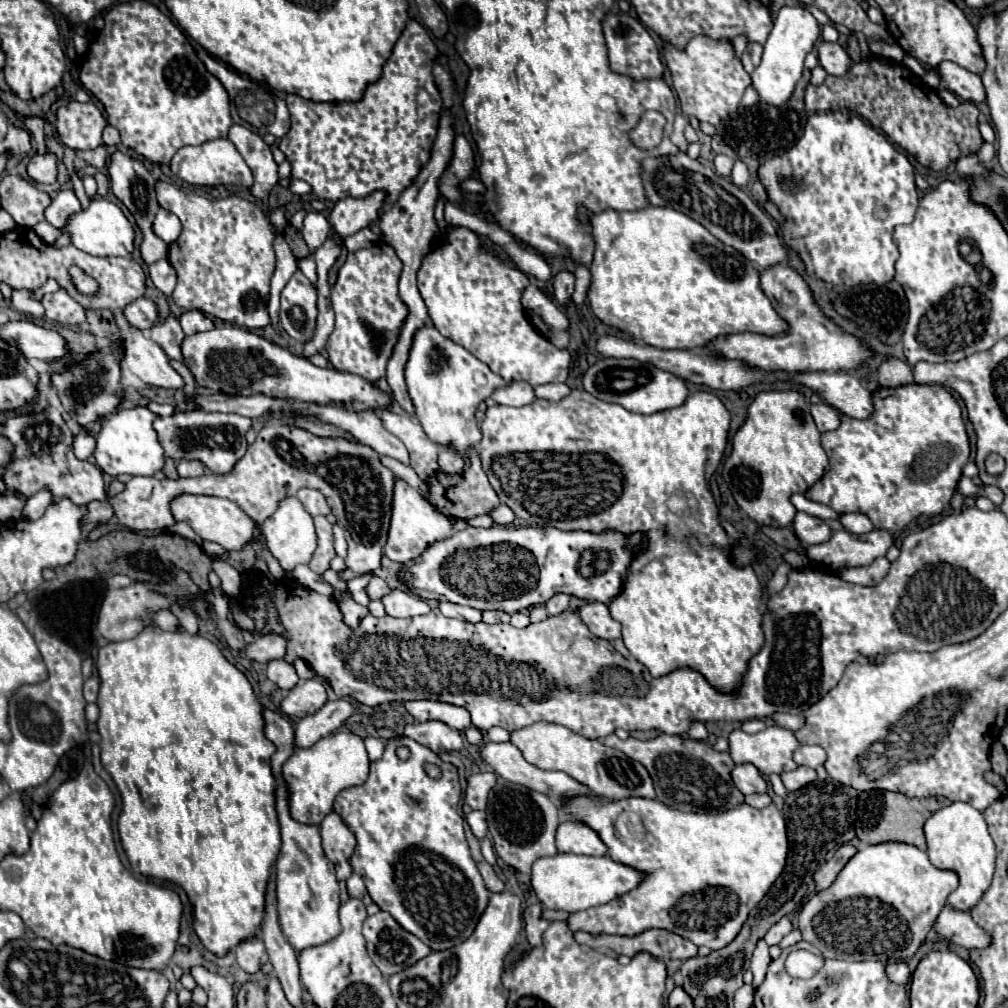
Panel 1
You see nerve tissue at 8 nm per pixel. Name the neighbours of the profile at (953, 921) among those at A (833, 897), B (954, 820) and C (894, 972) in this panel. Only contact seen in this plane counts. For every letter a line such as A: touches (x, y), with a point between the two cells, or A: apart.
A: touches (938, 915)
B: touches (956, 909)
C: apart

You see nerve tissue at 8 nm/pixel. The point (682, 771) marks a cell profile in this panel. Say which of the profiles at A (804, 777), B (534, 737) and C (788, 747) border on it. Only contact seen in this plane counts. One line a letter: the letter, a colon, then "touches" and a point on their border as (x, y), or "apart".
A: apart
B: touches (633, 759)
C: touches (731, 757)

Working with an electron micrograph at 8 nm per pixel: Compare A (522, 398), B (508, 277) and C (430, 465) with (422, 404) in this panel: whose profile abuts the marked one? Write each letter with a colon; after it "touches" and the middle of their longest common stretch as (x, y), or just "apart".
A: touches (501, 387)
B: touches (471, 353)
C: touches (425, 431)

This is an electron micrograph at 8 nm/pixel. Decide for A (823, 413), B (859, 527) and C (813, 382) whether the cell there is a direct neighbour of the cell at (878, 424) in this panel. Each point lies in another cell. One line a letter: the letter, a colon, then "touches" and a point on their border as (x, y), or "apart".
A: touches (834, 429)
B: touches (860, 513)
C: touches (863, 419)

